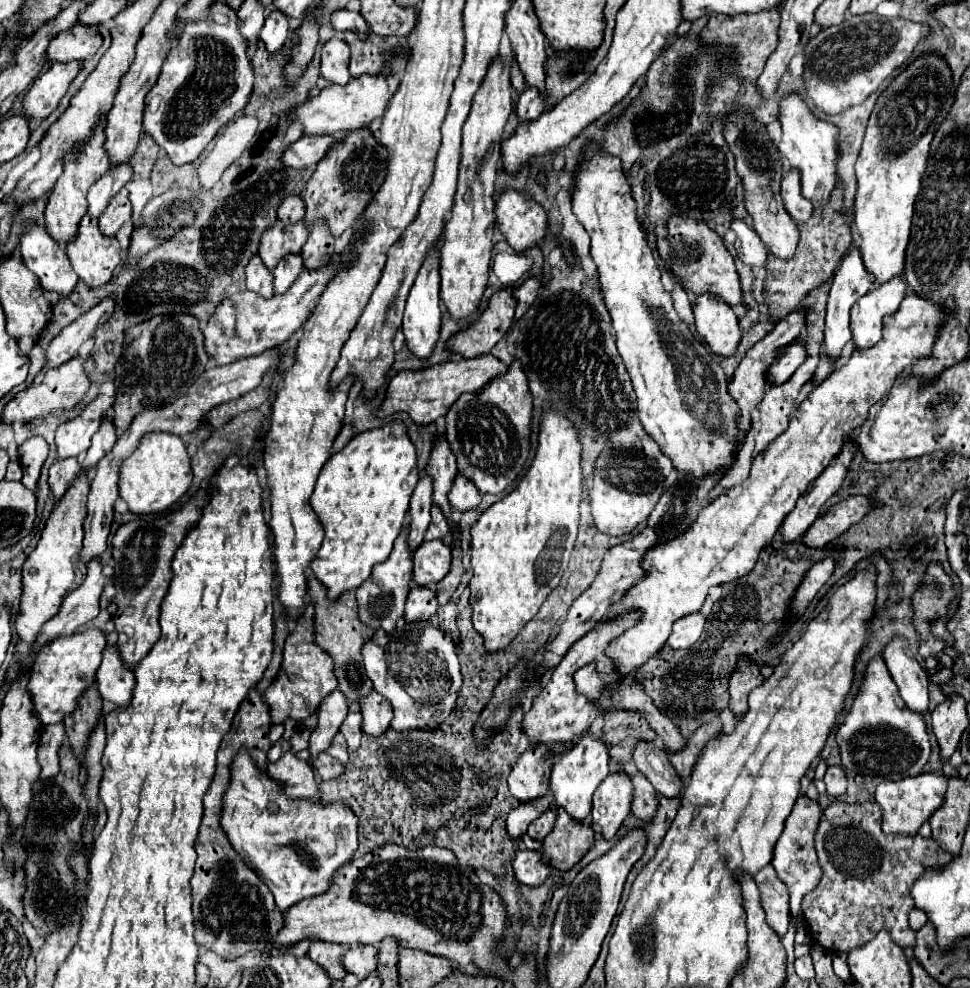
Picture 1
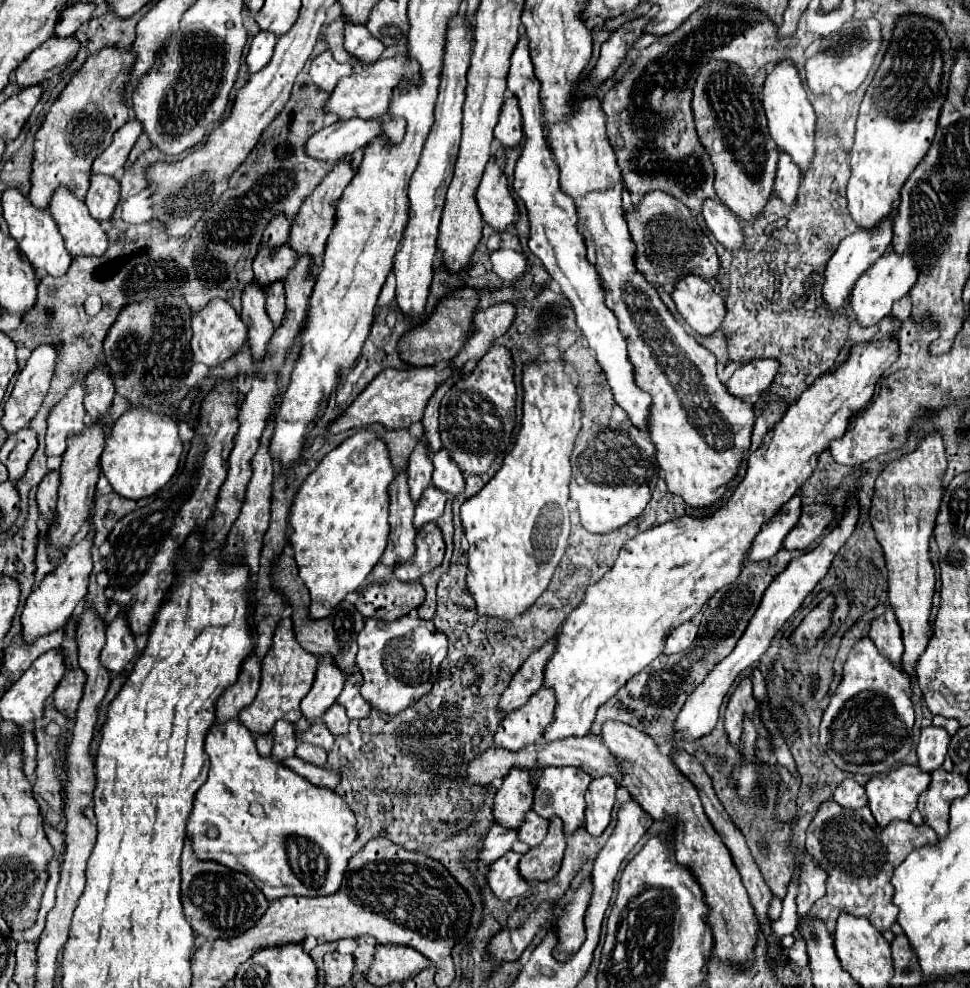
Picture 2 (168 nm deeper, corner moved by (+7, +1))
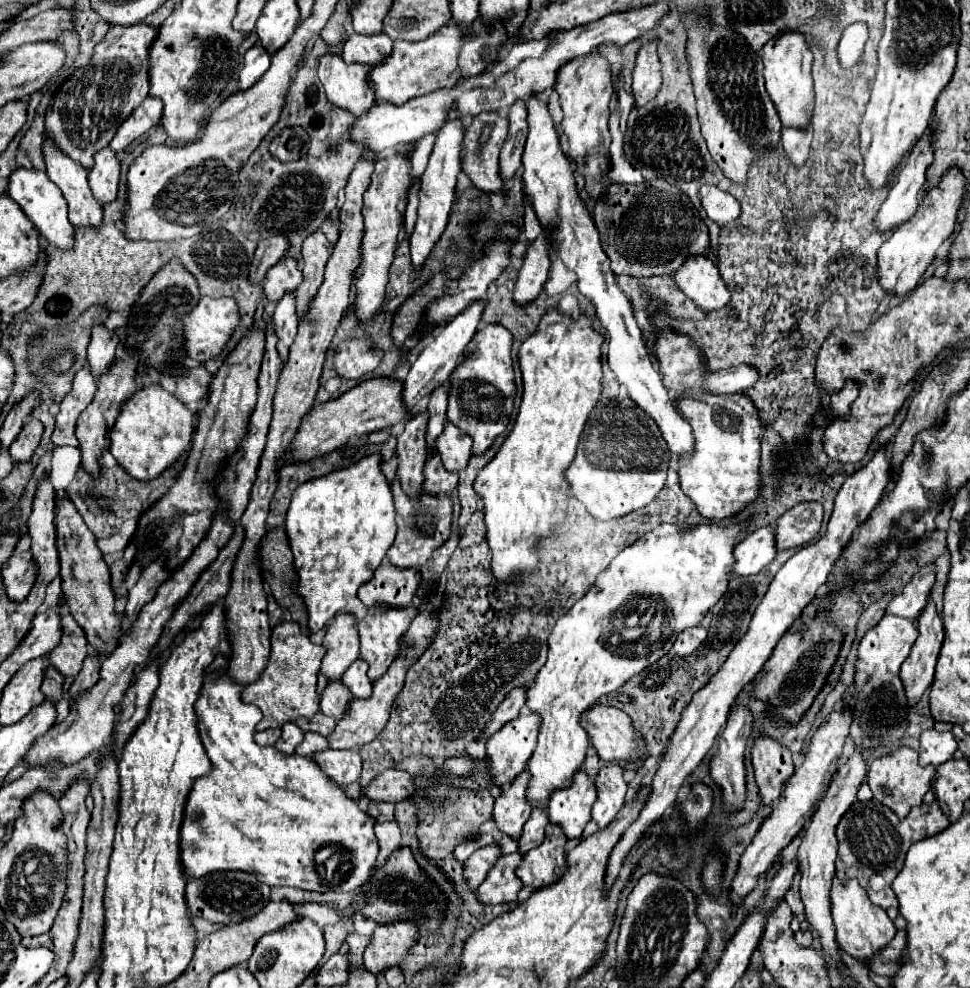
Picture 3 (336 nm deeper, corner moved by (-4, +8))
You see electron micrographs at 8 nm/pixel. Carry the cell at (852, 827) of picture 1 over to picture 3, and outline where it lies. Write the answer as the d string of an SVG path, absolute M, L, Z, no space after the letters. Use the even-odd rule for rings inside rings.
M876 799L870 801L856 801L844 819L838 823L836 837L838 837L838 859L836 859L836 875L844 879L858 879L860 885L868 891L868 897L874 905L888 909L888 907L898 907L896 895L890 889L892 879L900 873L904 857L908 847L914 841L932 837L940 831L944 831L950 825L946 815L942 813L942 807L934 801L930 805L918 805L910 811L908 817L900 819L896 817L894 811L890 811L886 805L878 803ZM874 877L884 877L884 887L880 891L874 891L870 881Z

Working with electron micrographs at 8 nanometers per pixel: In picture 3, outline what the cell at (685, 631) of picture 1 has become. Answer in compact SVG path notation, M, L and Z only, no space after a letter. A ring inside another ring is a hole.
M692 627L688 631L682 631L674 643L674 653L680 655L680 657L686 657L686 655L692 655L700 645L702 641L706 639L706 629L704 627Z

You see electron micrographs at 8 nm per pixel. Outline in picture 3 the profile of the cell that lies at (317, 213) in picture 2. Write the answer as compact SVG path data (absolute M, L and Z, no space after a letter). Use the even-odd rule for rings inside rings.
M336 217L326 219L322 227L312 233L302 243L302 257L304 257L304 283L296 289L296 315L302 321L304 313L310 309L310 301L316 297L322 279L324 279L324 267L332 253L332 247L336 245Z

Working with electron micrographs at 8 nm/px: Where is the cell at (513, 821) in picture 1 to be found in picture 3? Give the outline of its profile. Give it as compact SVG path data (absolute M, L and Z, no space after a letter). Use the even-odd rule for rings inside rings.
M496 845L476 849L464 861L464 873L462 875L464 875L464 881L466 881L468 889L476 891L476 887L484 881L484 875L496 865L498 859L500 859L500 849Z

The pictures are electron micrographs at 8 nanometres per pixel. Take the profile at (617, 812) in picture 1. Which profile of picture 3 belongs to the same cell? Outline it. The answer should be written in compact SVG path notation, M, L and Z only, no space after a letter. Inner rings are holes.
M608 763L598 771L598 777L596 777L598 799L592 809L592 819L598 823L600 829L604 829L624 805L628 785L622 773L624 769L618 763Z

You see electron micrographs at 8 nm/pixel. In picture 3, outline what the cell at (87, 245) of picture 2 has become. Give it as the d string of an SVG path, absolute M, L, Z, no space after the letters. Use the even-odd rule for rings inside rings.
M44 135L44 143L42 143L42 155L44 155L44 163L46 163L46 175L52 183L58 185L58 189L62 191L66 203L68 203L68 219L74 227L100 227L102 223L102 205L94 199L90 187L88 187L88 171L78 165L76 161L72 161L68 155L64 155L56 143Z

